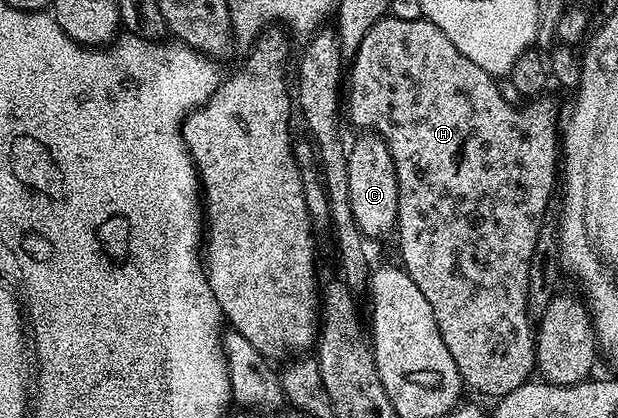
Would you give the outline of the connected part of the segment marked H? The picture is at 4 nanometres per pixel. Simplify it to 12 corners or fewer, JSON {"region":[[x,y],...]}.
{"region":[[378,20],[346,119],[469,392],[533,378],[556,107]]}

